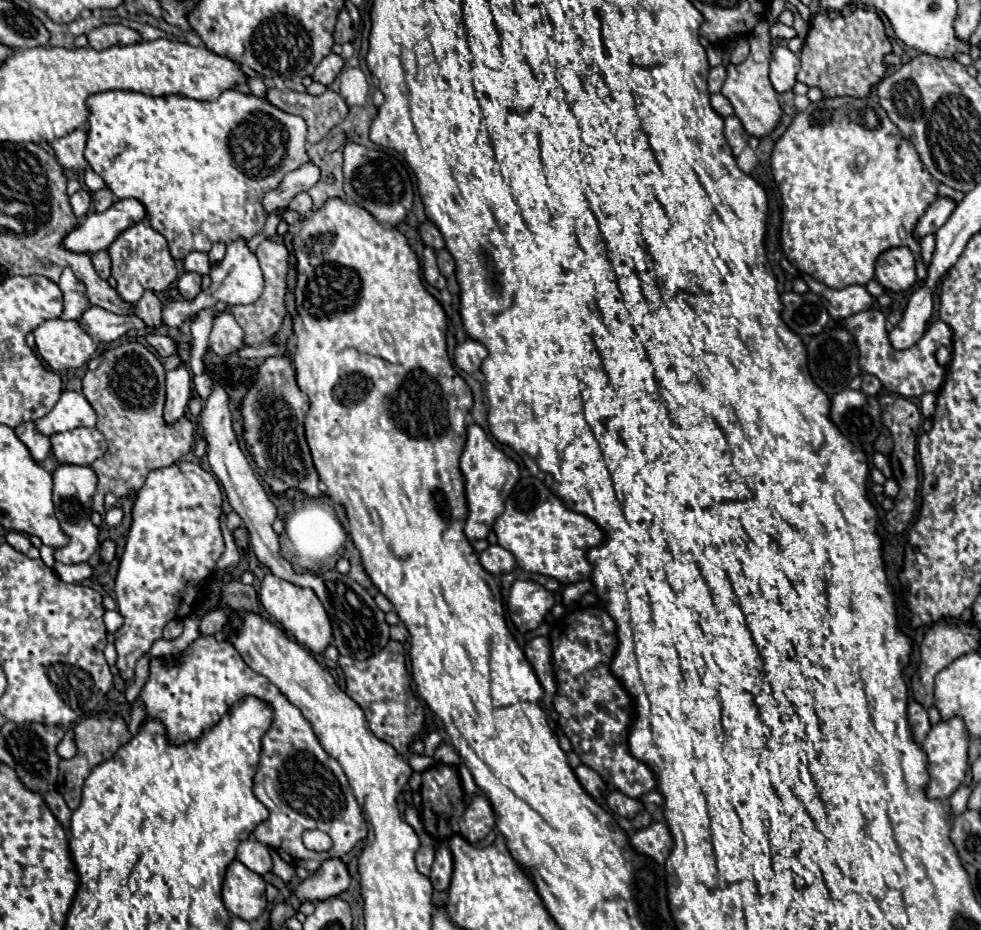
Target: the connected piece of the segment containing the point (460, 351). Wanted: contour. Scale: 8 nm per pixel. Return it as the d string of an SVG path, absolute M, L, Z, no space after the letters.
M466 339L464 343L460 343L454 351L454 363L466 371L466 373L474 373L480 369L482 361L486 359L488 351L486 347L480 343L480 341L474 341L474 339Z

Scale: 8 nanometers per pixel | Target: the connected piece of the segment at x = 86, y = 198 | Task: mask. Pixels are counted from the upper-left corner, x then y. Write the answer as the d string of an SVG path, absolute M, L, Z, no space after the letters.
M80 189L80 191L76 191L76 193L70 197L70 207L72 207L72 211L74 211L74 215L76 215L78 219L88 213L90 201L92 201L92 199L90 199L90 193L88 193L86 189Z

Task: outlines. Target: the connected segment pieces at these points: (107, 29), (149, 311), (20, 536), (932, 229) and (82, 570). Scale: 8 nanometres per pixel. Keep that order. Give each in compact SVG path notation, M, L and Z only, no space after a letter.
M100 25L88 35L88 45L96 51L108 49L112 45L134 45L140 41L140 35L124 25Z
M146 291L146 293L144 293L144 299L140 299L140 301L136 303L136 317L140 317L140 319L146 323L146 327L160 329L160 327L162 327L160 313L162 313L162 303L160 303L160 299L158 299L152 291Z
M10 531L5 536L5 539L6 542L10 544L13 548L24 554L26 554L31 547L29 537L23 533L16 533L14 531Z
M938 197L938 199L928 207L928 211L920 217L920 221L916 223L916 227L914 227L914 239L920 243L926 235L936 233L936 231L946 223L946 219L948 219L950 213L954 211L954 207L956 207L956 201L946 199L946 197Z
M56 563L54 571L60 575L60 579L64 579L66 583L80 583L84 579L90 577L92 567L88 563L80 563L80 565L64 565L64 563Z

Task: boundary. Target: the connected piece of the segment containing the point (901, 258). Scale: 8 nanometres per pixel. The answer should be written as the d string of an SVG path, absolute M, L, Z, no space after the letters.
M908 247L884 251L876 261L876 281L892 293L908 291L916 283L914 257Z

